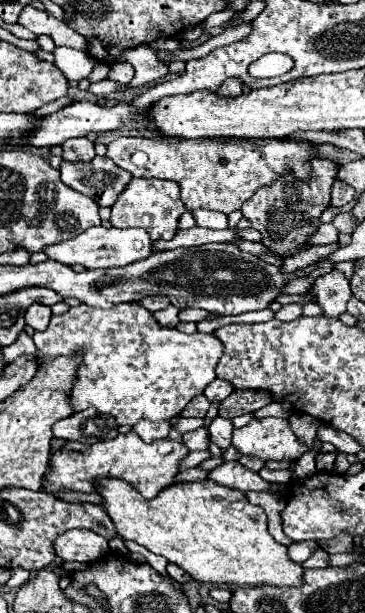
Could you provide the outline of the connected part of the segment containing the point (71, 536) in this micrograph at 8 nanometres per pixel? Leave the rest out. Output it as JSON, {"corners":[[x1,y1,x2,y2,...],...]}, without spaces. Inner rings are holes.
{"corners":[[69,530,53,542,59,560,63,562,93,562,109,552,107,538,89,530]]}

